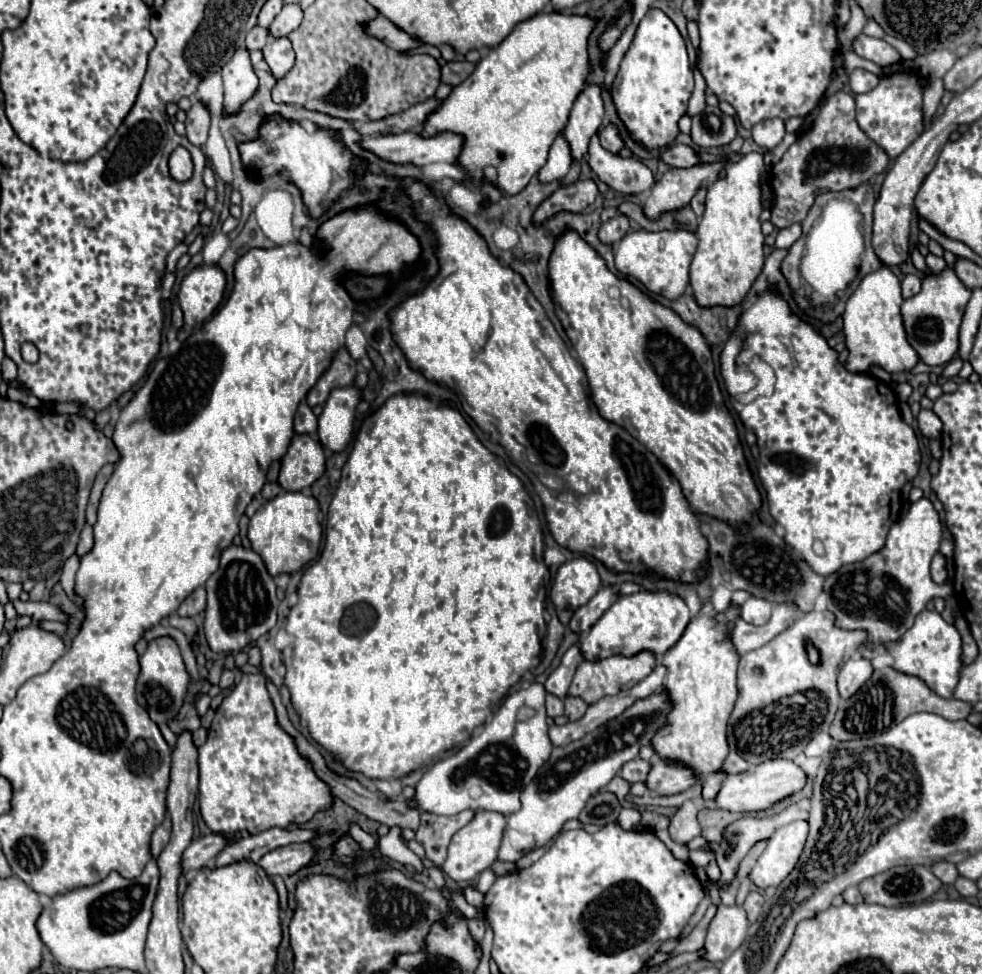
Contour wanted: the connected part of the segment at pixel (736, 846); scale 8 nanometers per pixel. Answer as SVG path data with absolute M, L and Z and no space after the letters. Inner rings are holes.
M800 800L800 802L794 802L794 804L790 804L790 806L786 806L780 814L772 814L772 816L764 816L764 818L756 818L756 816L742 816L740 820L736 820L736 822L732 822L732 824L728 824L724 830L722 830L722 842L720 842L720 852L716 852L716 862L718 862L718 866L720 866L720 870L722 870L722 878L720 878L720 886L726 886L732 878L734 878L734 874L736 874L736 870L738 870L738 864L742 862L742 858L748 854L748 850L754 846L754 844L758 844L760 840L768 840L778 828L782 828L782 826L786 826L786 824L790 824L790 822L794 822L794 820L808 820L808 812L810 812L810 800Z

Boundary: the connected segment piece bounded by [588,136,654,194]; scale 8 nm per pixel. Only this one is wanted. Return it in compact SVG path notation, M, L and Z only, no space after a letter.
M592 136L588 150L588 164L608 188L622 194L640 194L654 186L654 174L636 158L622 158L606 152L598 136Z

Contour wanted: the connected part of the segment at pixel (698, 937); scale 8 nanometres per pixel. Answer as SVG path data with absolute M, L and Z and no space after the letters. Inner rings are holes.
M710 904L708 906L708 910L706 910L706 916L702 918L702 922L698 922L698 926L672 950L672 956L676 956L676 954L682 954L682 952L694 952L694 950L698 950L698 948L702 948L702 944L704 944L704 940L706 940L706 930L708 930L708 924L710 924L710 920L714 918L714 914L716 914L716 906L714 904Z

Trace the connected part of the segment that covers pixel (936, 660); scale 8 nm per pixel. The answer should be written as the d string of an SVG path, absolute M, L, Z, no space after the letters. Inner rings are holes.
M922 610L910 630L906 630L894 644L886 644L886 652L894 658L894 670L920 678L932 692L942 698L952 698L960 678L960 670L964 668L962 640L958 630L948 624L936 610Z

